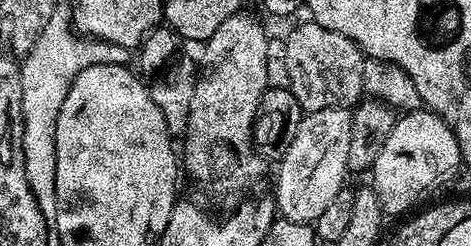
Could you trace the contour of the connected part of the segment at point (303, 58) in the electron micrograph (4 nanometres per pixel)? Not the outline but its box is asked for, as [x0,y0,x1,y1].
[284,23,364,113]

